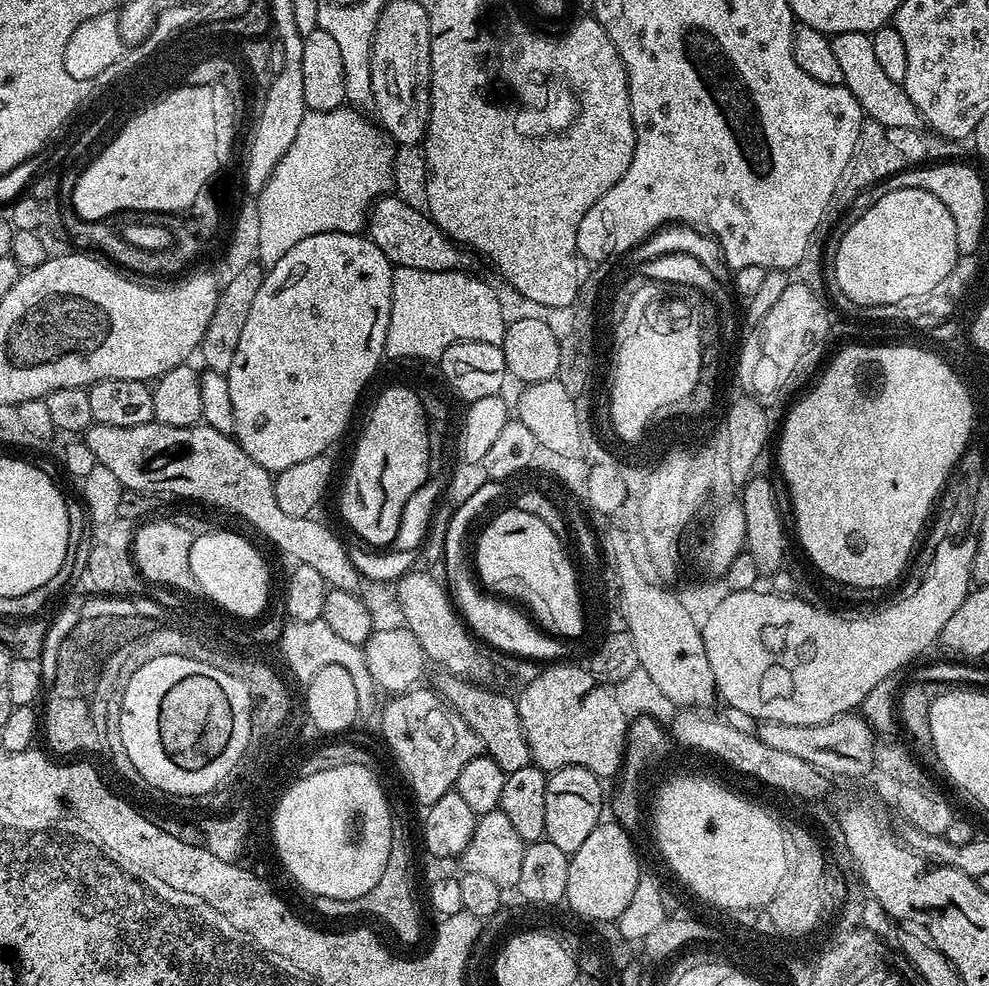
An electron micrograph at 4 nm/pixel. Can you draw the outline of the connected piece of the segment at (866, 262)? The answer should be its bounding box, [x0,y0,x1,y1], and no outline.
[836,188,958,307]

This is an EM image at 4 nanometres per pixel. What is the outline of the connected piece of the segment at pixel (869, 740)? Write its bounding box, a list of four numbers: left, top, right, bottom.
[758,714,878,777]

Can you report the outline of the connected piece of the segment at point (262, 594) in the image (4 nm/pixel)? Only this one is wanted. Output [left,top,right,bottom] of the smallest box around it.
[190,532,270,615]

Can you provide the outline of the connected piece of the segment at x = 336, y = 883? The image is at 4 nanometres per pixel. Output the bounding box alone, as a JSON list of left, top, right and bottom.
[271,764,392,900]

